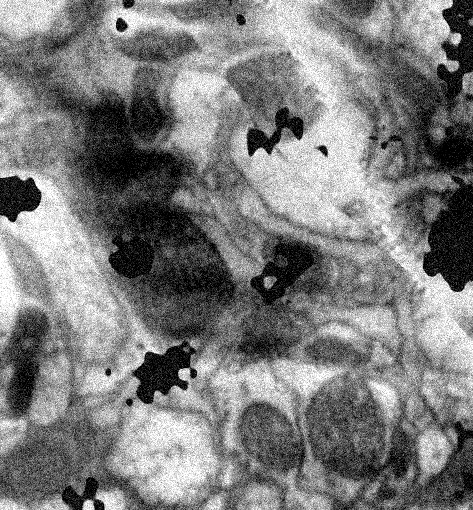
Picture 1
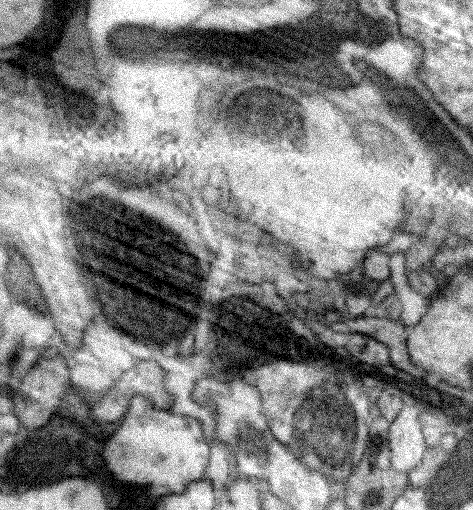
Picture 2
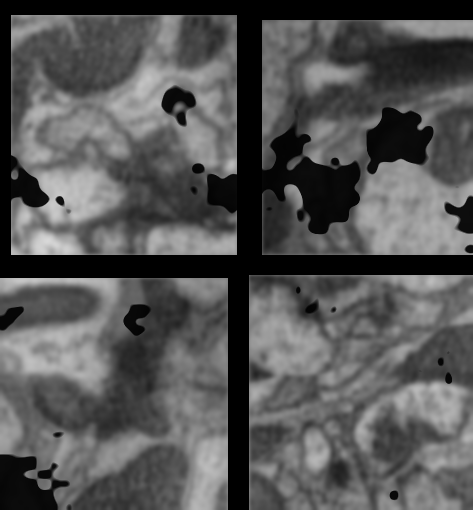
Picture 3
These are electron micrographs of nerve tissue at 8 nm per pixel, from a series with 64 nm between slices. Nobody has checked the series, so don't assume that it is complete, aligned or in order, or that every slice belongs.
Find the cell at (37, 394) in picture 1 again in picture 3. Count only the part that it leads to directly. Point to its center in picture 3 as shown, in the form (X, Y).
(198, 143)

